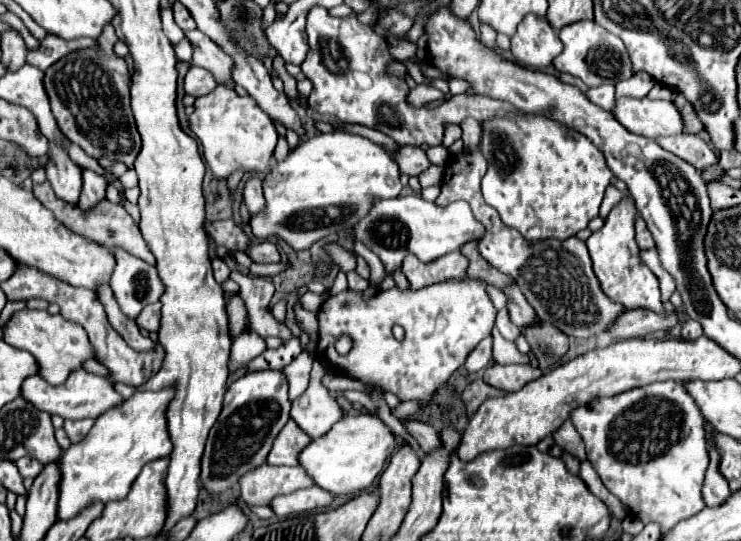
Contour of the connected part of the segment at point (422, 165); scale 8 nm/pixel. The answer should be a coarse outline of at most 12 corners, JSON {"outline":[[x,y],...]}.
{"outline":[[401,146],[395,154],[399,170],[419,176],[431,166],[425,150]]}

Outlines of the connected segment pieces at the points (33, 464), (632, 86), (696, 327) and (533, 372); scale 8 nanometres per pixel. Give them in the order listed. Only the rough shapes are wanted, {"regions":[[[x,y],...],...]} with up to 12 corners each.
{"regions":[[[19,458],[15,466],[23,478],[37,478],[41,462]],[[647,72],[615,84],[615,98],[645,98],[653,88]],[[687,318],[681,326],[683,340],[695,340],[703,334],[701,324]],[[489,364],[485,384],[517,392],[541,376],[525,364]]]}

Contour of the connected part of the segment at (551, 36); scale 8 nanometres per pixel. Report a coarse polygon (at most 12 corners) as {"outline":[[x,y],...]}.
{"outline":[[527,14],[511,38],[515,60],[545,68],[563,44],[557,30]]}

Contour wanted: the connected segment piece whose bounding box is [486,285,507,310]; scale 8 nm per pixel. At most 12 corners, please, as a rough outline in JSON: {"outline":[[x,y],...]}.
{"outline":[[493,285],[486,290],[497,310],[506,306],[507,297]]}

